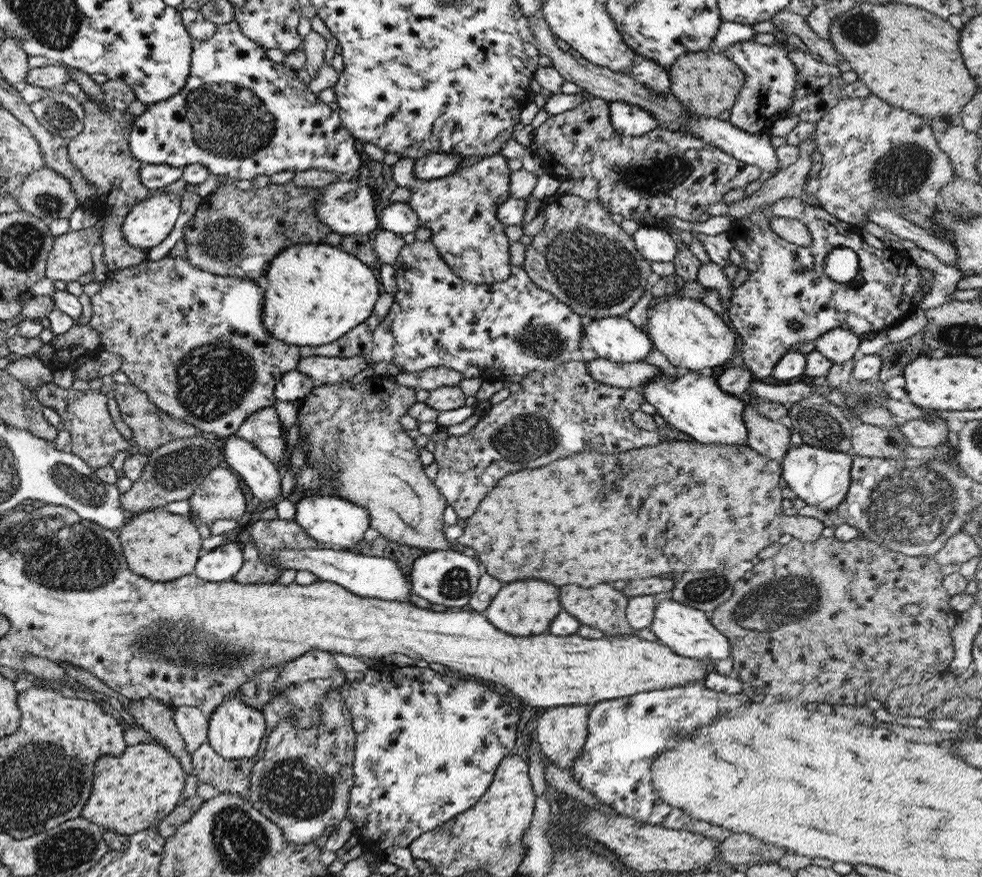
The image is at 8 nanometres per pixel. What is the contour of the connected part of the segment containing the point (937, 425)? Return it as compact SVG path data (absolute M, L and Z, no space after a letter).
M909 420L902 422L900 429L910 446L917 448L935 447L948 440L949 426L944 422Z

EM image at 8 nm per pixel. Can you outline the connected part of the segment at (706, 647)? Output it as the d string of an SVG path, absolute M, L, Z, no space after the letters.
M671 598L656 602L649 630L655 635L657 642L669 647L673 654L679 656L696 658L697 660L707 659L713 663L730 656L727 638L711 626L708 614Z

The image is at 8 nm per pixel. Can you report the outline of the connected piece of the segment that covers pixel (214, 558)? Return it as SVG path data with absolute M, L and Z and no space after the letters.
M226 542L207 551L196 560L194 575L205 582L233 580L242 565L242 552L234 542Z

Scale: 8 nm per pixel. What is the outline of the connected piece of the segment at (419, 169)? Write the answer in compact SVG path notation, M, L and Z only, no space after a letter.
M451 153L425 154L414 162L413 177L419 180L445 177L455 172L462 161L463 157L451 155Z

